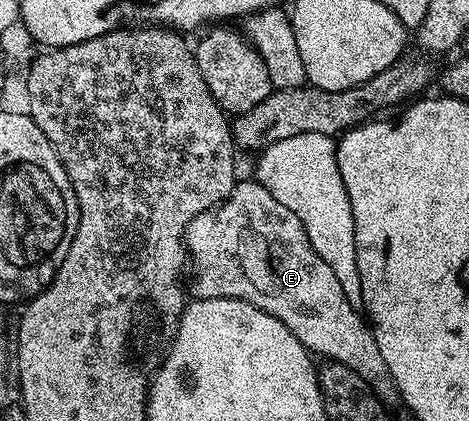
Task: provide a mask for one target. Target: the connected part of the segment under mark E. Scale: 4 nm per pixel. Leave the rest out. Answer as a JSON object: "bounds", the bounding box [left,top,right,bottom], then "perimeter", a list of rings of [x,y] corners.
{"bounds":[185,179,396,403],"perimeter":[[[243,179],[236,180],[235,189],[229,194],[227,200],[216,205],[211,212],[197,215],[190,221],[185,234],[185,244],[190,272],[195,272],[195,278],[189,281],[189,289],[196,298],[221,299],[224,297],[225,299],[241,299],[245,303],[249,303],[253,307],[273,315],[277,319],[281,319],[281,323],[285,323],[285,327],[289,327],[289,331],[293,331],[293,335],[297,335],[297,339],[312,354],[318,355],[320,353],[323,359],[339,361],[345,367],[357,371],[357,375],[361,375],[361,379],[365,379],[367,384],[379,394],[380,401],[391,403],[391,400],[393,402],[396,400],[395,380],[389,375],[389,367],[385,367],[385,358],[381,355],[381,347],[377,347],[375,333],[365,320],[364,314],[360,312],[356,305],[349,303],[349,299],[345,295],[337,275],[333,275],[333,267],[329,267],[329,263],[325,263],[325,259],[321,259],[321,255],[317,255],[317,251],[313,251],[313,247],[309,243],[309,235],[305,231],[301,219],[297,219],[297,215],[293,215],[293,211],[289,211],[289,207],[284,207],[282,203],[277,203],[277,199],[273,199],[273,195],[269,191],[265,191],[262,183],[254,179],[248,179],[248,181],[243,181]]]}

